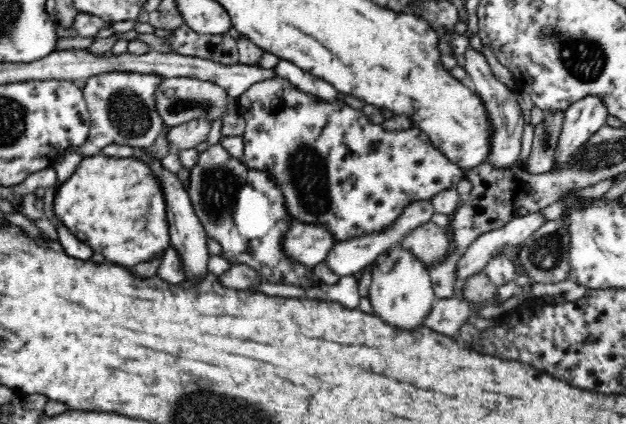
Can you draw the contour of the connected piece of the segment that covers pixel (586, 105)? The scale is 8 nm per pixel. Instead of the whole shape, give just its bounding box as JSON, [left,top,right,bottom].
[554,95,608,168]

